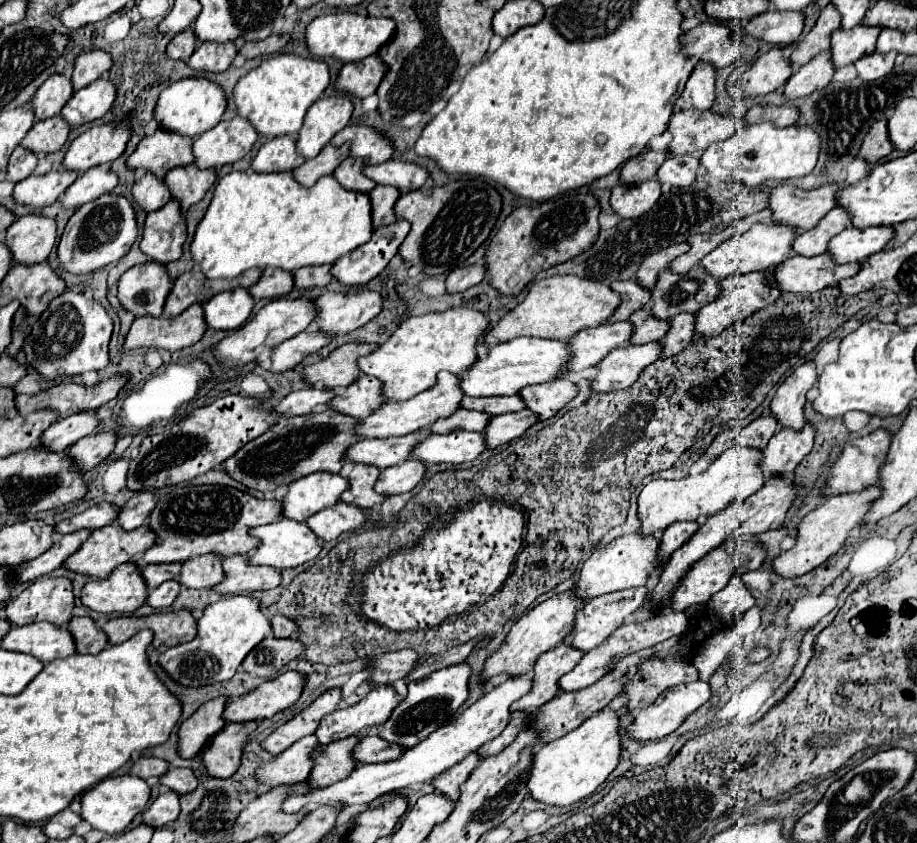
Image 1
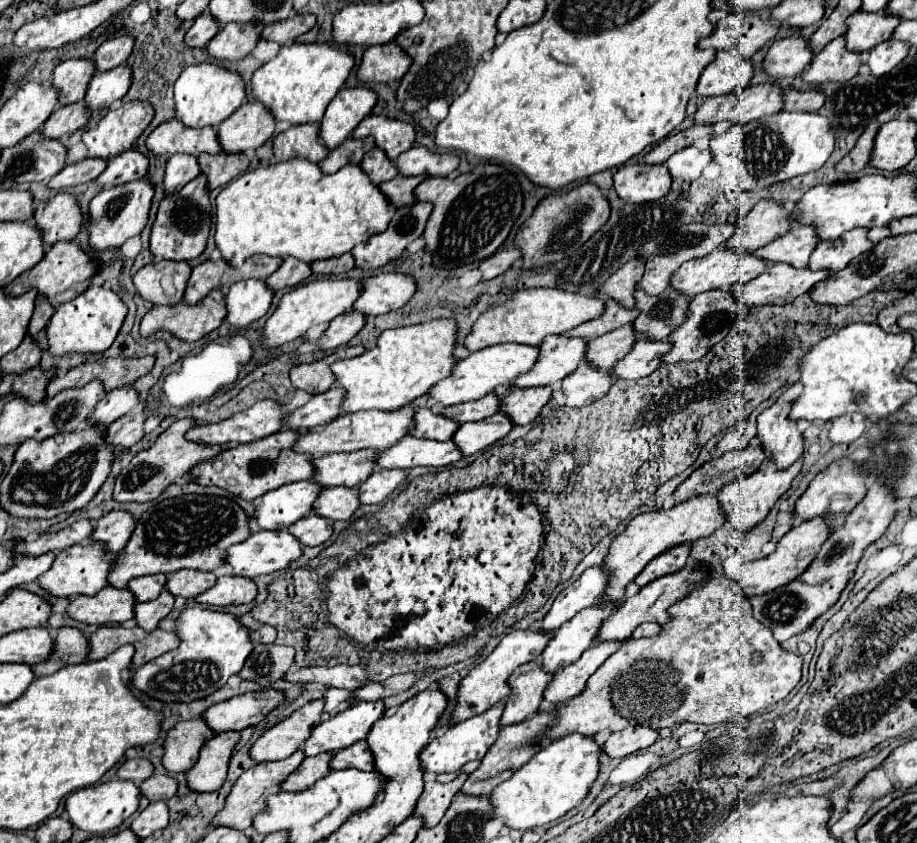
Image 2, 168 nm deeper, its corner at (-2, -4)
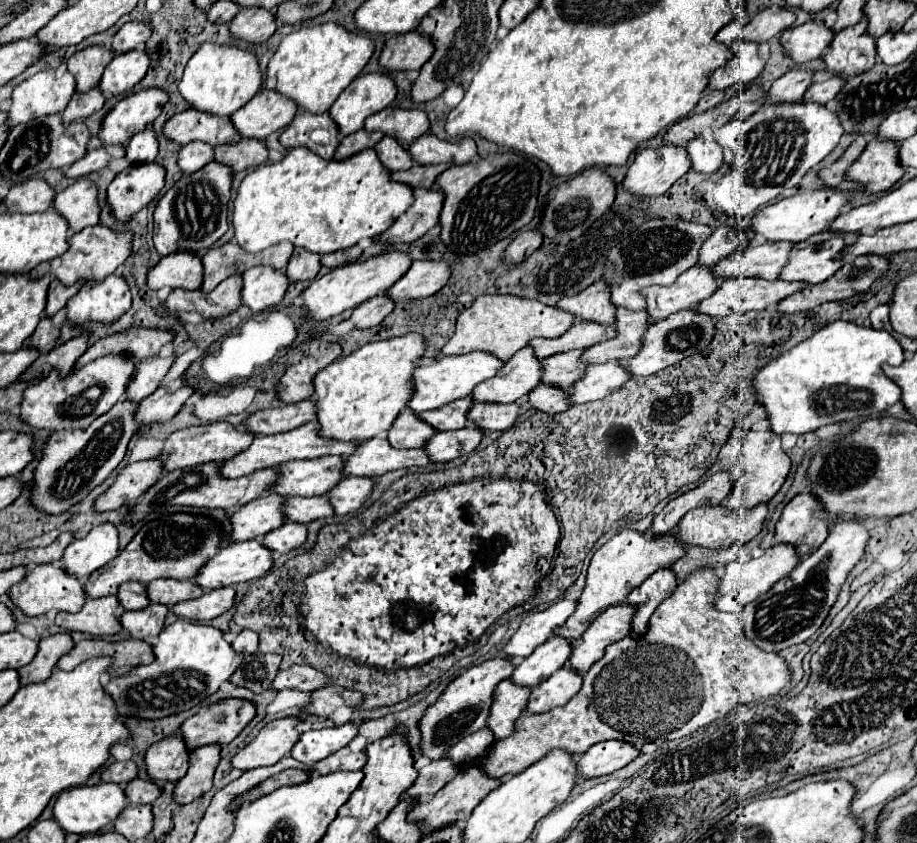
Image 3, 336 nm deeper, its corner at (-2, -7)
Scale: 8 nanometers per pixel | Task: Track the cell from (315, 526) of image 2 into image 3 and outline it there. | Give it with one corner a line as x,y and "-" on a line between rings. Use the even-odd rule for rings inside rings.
286,522
284,526
268,532
262,538
262,544
274,552
286,554
292,550
298,550
308,538
308,528
298,522

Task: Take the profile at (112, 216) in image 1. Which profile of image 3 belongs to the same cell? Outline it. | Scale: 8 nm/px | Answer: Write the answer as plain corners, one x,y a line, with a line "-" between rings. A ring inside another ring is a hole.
156,162
136,164
122,170
106,192
106,204
112,218
120,224
130,222
136,212
146,208
158,196
164,186
164,176
166,170

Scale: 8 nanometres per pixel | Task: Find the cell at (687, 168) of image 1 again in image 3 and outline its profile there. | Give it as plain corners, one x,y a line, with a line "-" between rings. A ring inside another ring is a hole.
702,136
686,144
692,170
700,174
712,174
722,166
722,148
714,140
704,140

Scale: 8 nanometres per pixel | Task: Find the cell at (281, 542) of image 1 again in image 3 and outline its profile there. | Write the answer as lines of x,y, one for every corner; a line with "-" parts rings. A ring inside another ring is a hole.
258,540
226,544
200,568
196,582
204,590
214,590
260,578
274,566
272,554
274,552
262,546

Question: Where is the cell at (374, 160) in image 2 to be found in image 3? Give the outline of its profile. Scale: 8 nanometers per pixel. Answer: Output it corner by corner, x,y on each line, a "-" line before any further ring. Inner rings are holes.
384,136
378,144
376,144
376,154
382,162
382,166
386,166
388,172
398,172
398,170
408,170
410,166
414,166
410,154
398,146
398,142
390,136

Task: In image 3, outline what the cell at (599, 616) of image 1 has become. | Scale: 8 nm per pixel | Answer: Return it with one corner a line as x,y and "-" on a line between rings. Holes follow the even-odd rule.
552,636
548,642
538,646
530,656
526,656
514,670
512,680
520,686
540,686
550,674
560,670
574,650
572,642
564,642
564,638

